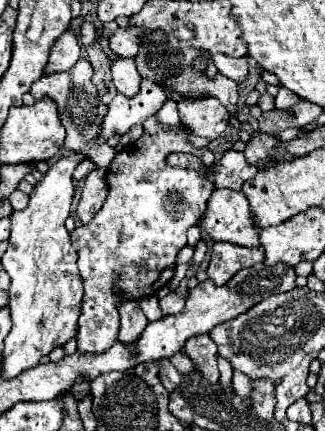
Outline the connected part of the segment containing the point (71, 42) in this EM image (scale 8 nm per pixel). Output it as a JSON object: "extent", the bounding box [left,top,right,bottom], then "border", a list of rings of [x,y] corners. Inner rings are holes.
{"extent":[45,31,81,73],"border":[[[65,31],[51,49],[51,57],[45,67],[45,73],[69,71],[77,63],[77,59],[81,57],[77,53],[79,53],[79,41],[77,41],[75,31]]]}

